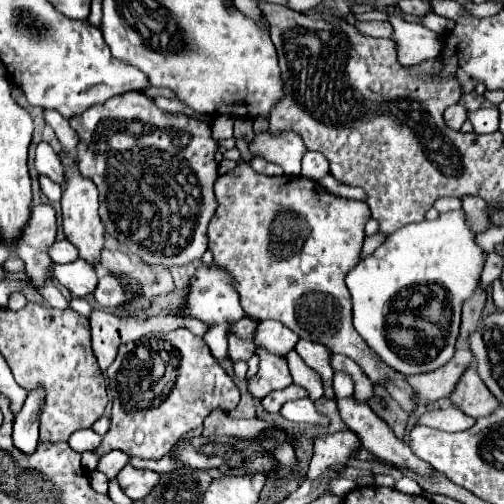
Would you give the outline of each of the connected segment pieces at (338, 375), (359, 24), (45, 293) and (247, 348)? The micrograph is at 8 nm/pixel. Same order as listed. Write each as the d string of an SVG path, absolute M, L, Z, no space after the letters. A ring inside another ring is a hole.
M336 371L334 373L334 391L336 391L336 395L352 395L354 393L352 377L344 371Z
M352 21L352 25L358 29L358 33L370 35L370 37L392 37L394 29L390 23L380 23L380 21Z
M50 275L50 277L46 277L44 285L42 285L42 287L38 287L36 291L44 297L44 301L46 301L50 307L56 307L56 309L68 309L68 301L62 297L62 293L58 291L58 287L54 285L52 275Z
M230 335L228 345L230 345L228 355L230 355L232 361L248 361L252 351L254 351L254 341L242 341L242 339L234 337L234 335Z

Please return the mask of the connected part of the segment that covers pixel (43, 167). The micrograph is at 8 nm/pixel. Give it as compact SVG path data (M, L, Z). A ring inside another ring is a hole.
M38 143L36 147L36 157L34 157L34 167L38 171L38 175L46 175L50 179L54 179L56 183L62 185L62 165L60 165L60 159L58 155L54 153L54 149L48 145L48 143Z

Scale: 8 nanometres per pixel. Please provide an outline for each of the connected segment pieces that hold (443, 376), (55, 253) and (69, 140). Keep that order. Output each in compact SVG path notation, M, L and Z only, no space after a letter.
M470 349L456 351L454 359L446 363L446 367L440 367L438 371L430 371L426 375L412 375L406 377L406 383L410 385L414 399L418 405L422 403L436 403L442 397L448 397L450 391L456 387L462 371L474 363L474 357L470 355Z
M58 241L50 247L50 257L54 263L72 263L78 259L78 249L70 241Z
M44 111L44 117L46 117L46 123L52 125L52 129L54 129L58 141L62 143L62 147L64 147L66 151L74 153L74 149L76 149L76 145L78 145L80 141L78 141L76 131L70 127L68 119L64 119L62 115L58 115L58 111Z

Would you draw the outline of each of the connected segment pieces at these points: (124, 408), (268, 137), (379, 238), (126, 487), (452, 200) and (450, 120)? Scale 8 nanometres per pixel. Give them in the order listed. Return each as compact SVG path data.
M176 329L172 333L148 333L134 343L122 345L116 361L108 367L106 375L110 391L114 391L114 403L110 431L104 435L102 443L94 451L100 457L114 449L120 449L128 457L160 459L172 449L178 439L200 427L210 411L214 411L214 407L232 411L240 401L240 391L234 385L232 377L228 377L228 373L210 355L204 339L192 335L188 329Z
M278 131L278 133L260 133L248 145L252 157L266 159L268 163L280 165L284 175L300 175L300 161L308 151L302 137L294 131Z
M372 235L372 237L368 237L366 241L364 241L364 247L362 247L362 253L360 253L360 259L366 259L368 255L372 255L372 251L380 245L380 243L384 243L386 241L386 235Z
M126 465L120 473L118 473L118 477L116 477L116 481L118 481L118 485L120 485L120 489L130 497L130 499L142 499L144 495L148 495L150 493L150 489L154 487L154 485L158 485L158 479L160 479L160 475L158 473L154 473L154 471L140 471L140 469L134 469L134 467L130 467L130 465Z
M442 197L442 199L437 199L434 203L434 209L438 213L448 213L448 211L458 211L462 209L462 201L456 199L456 197Z
M458 103L458 105L454 105L454 107L448 107L446 113L444 113L444 121L446 121L446 125L448 125L450 129L460 131L462 123L466 121L466 109L464 109L464 105Z

